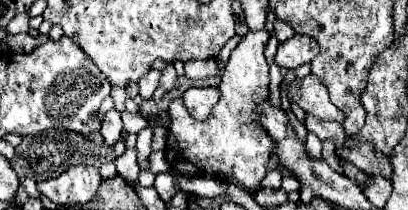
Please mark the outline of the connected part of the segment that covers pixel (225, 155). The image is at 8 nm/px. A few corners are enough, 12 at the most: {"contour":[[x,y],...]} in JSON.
{"contour":[[233,49],[205,121],[171,101],[165,157],[183,177],[235,179],[255,193],[273,139],[263,49]]}

